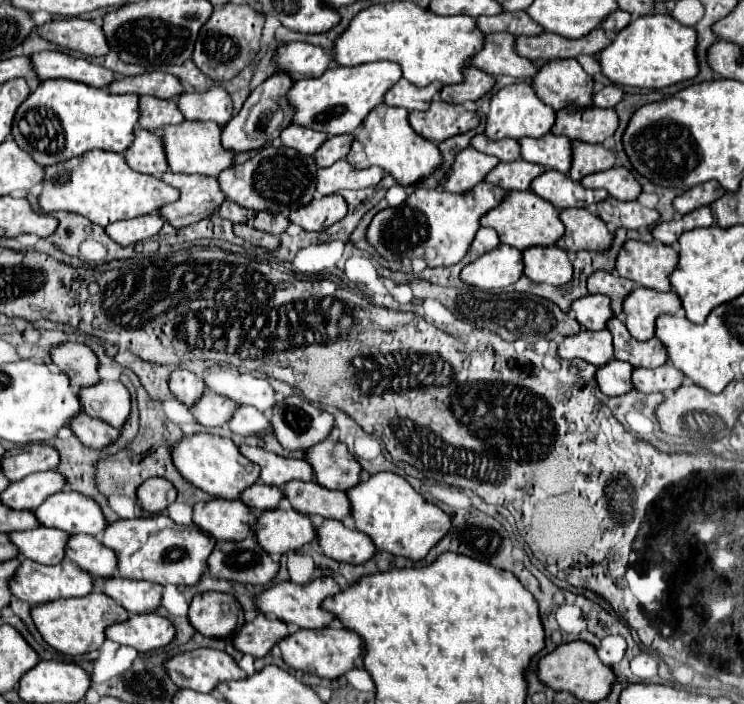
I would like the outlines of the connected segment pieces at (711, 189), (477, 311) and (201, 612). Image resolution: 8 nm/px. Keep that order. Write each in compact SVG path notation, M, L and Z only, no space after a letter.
M706 181L702 185L696 185L688 191L684 191L682 195L678 195L674 199L674 209L684 215L690 213L692 209L698 209L702 205L710 205L712 201L720 199L724 195L724 189L718 185L718 181Z
M412 281L412 291L414 297L418 299L436 299L444 303L458 319L462 317L464 321L490 329L492 333L500 335L506 341L516 341L522 339L526 343L534 343L536 339L548 339L548 341L562 341L568 335L574 335L580 331L578 321L574 321L568 313L560 311L558 305L552 301L546 301L542 297L534 297L528 293L506 293L506 295L492 295L486 291L480 291L476 287L456 287L456 289L446 289L428 281Z
M200 593L188 611L190 623L206 637L228 639L246 623L242 605L228 593Z

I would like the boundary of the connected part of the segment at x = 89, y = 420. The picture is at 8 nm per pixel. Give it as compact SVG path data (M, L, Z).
M86 413L78 415L70 427L63 427L58 432L58 438L66 439L67 437L72 437L74 433L76 437L90 449L104 449L108 447L110 443L114 443L118 437L120 437L120 431L110 427L108 423L100 421L100 419L94 419L94 417L88 417Z

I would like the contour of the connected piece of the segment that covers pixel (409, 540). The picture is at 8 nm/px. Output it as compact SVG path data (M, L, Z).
M376 473L348 493L356 529L366 533L378 551L386 551L412 561L422 561L428 551L450 531L450 517L434 503L426 501L414 487L396 473Z

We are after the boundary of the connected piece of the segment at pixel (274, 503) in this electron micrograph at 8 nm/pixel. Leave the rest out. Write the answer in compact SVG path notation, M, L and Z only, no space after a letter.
M254 483L252 487L248 487L242 497L240 497L248 507L256 509L256 511L270 511L270 509L278 509L280 501L284 499L282 489L278 487L270 487L264 483Z

